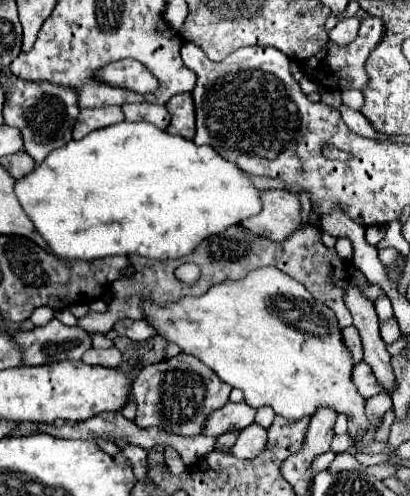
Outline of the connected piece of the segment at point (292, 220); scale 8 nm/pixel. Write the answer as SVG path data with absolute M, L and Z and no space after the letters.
M263 190L263 210L255 218L247 218L243 226L257 236L273 242L285 242L305 224L301 220L301 202L289 190Z

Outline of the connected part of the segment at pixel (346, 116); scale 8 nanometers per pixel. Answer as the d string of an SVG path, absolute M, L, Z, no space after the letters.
M341 104L341 116L343 116L343 122L353 130L353 132L357 132L357 134L361 134L361 136L371 136L371 126L369 126L369 122L367 122L367 118L359 112L359 110L353 110L353 108L349 108L349 106L345 106L345 104Z

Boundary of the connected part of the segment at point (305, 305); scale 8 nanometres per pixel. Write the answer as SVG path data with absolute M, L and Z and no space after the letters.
M275 266L253 270L239 282L223 282L199 298L183 298L183 302L169 304L167 308L159 308L151 300L145 300L143 310L147 322L159 336L165 336L167 342L181 346L183 352L205 362L223 382L243 390L245 402L255 410L271 406L275 414L295 422L313 416L319 408L329 408L347 416L357 430L377 430L381 426L381 418L369 420L365 414L367 398L363 398L353 384L351 374L355 362L351 350L343 342L335 312L317 298L311 298L307 288L281 270L275 270Z

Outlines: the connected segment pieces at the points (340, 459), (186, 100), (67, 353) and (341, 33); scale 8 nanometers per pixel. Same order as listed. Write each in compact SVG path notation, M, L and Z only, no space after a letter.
M339 454L335 460L333 460L333 464L329 466L329 470L335 470L335 472L341 472L341 470L361 470L363 466L355 460L355 456L353 454Z
M189 92L177 94L167 102L167 110L171 114L171 126L167 128L169 134L179 134L183 138L195 136L195 106L193 96Z
M57 318L29 332L17 332L15 340L23 350L27 366L81 360L83 352L91 348L89 332L79 326L65 326Z
M345 18L341 22L337 22L337 26L329 32L329 40L337 46L349 46L351 40L355 40L359 30L359 20L357 18Z

